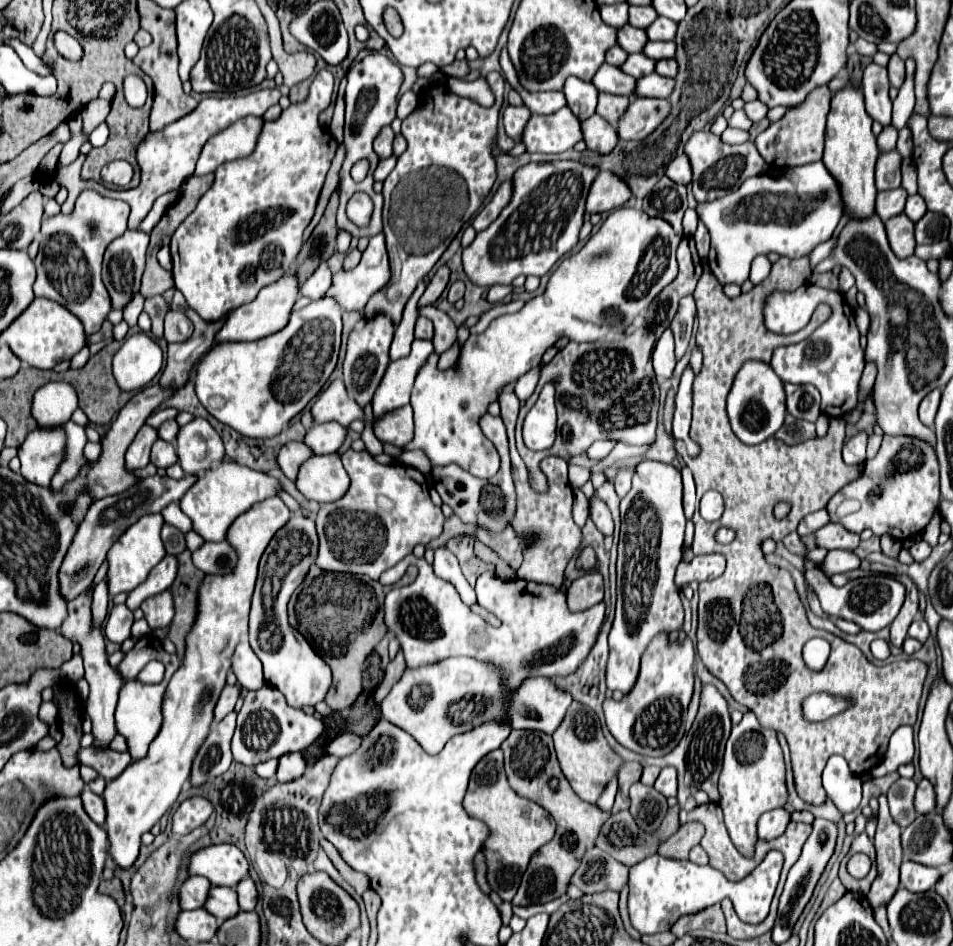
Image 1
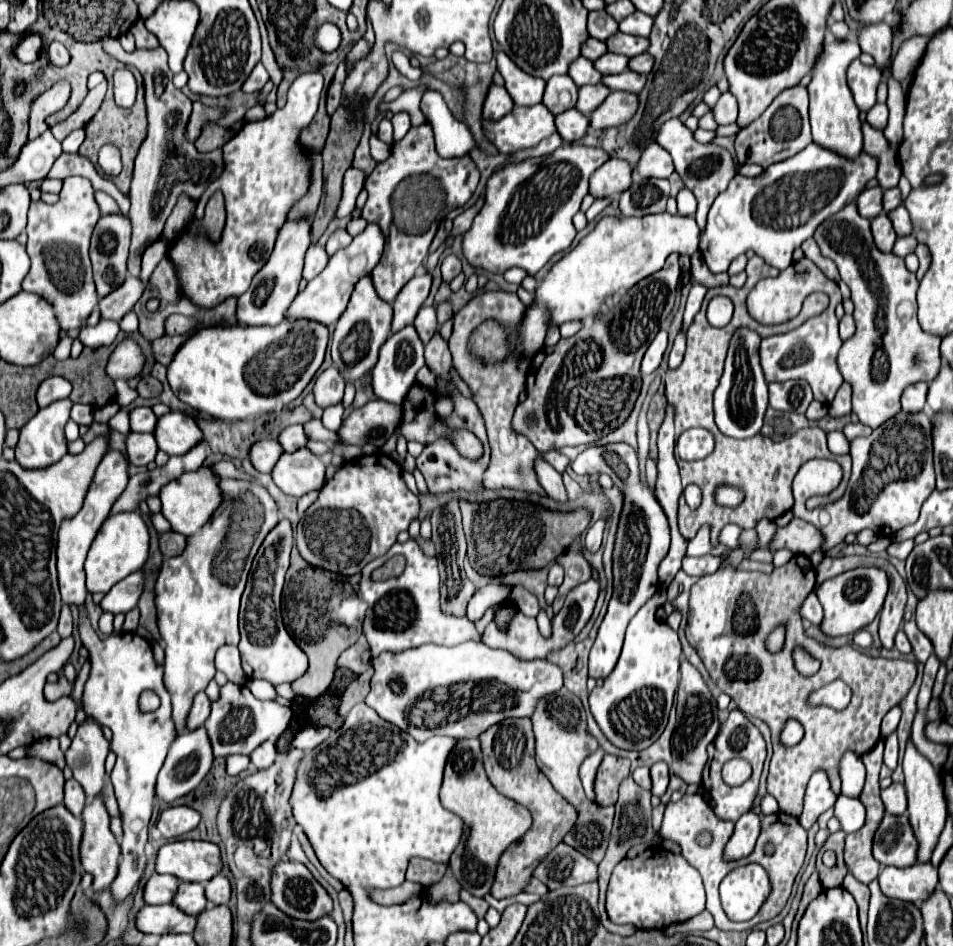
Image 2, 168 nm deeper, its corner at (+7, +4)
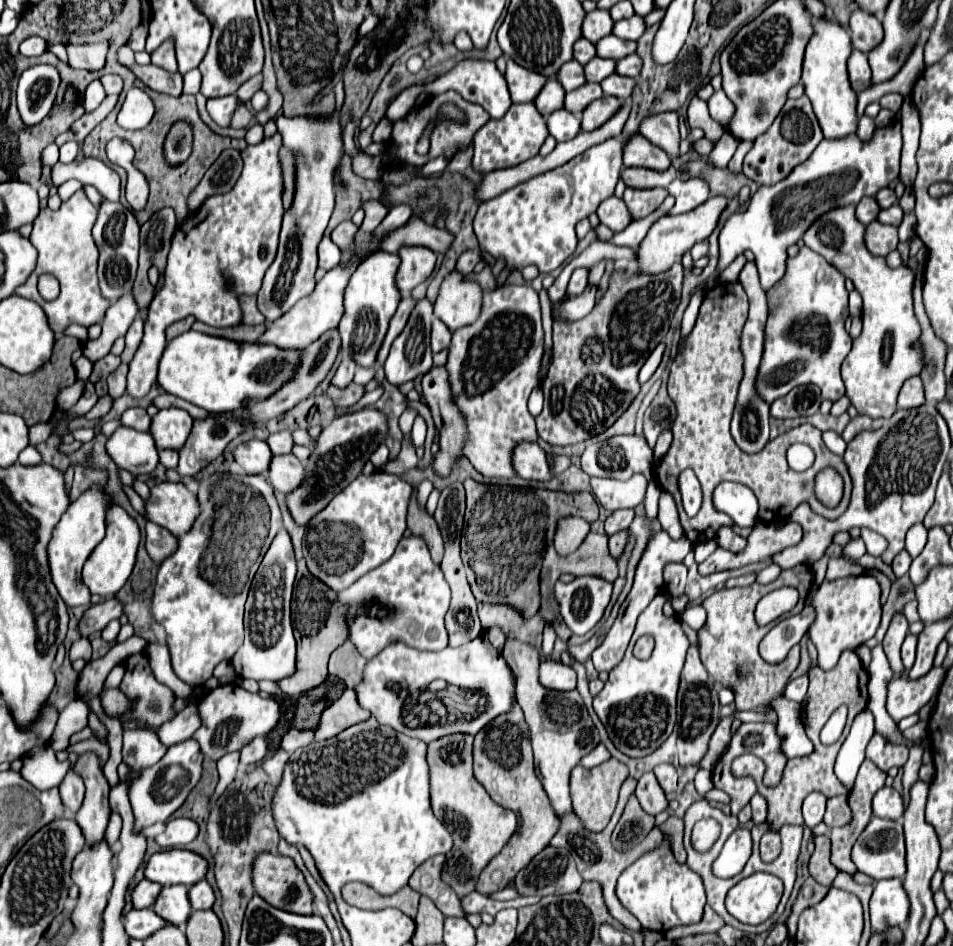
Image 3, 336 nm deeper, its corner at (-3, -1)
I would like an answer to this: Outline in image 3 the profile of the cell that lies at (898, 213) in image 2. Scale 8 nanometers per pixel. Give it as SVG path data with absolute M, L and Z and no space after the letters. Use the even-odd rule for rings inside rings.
M894 204L894 206L886 208L886 210L880 210L880 214L878 214L878 222L882 222L882 224L892 224L892 226L898 226L898 224L902 222L902 216L904 216L902 208L900 208L898 204Z

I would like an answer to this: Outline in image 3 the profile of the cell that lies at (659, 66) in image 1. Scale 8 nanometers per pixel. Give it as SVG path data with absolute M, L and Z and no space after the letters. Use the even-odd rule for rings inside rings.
M624 56L622 60L616 60L616 74L620 76L638 76L640 74L640 58L638 56Z

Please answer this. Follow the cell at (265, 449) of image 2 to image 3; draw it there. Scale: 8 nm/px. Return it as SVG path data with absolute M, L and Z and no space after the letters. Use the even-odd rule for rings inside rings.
M250 440L250 442L238 444L232 456L246 474L266 474L270 460L272 460L272 452L268 444L262 440Z

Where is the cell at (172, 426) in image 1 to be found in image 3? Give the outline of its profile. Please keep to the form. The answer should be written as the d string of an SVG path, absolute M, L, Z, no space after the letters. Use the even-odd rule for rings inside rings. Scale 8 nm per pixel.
M128 408L122 418L120 418L122 426L134 428L134 430L148 430L150 428L150 416L146 414L144 408Z

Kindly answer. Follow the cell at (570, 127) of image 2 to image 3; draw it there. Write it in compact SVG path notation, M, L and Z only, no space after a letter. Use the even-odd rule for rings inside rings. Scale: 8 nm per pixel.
M562 108L562 110L546 116L546 128L548 128L550 136L556 138L556 142L572 140L580 132L580 116L574 116L572 112L566 112Z

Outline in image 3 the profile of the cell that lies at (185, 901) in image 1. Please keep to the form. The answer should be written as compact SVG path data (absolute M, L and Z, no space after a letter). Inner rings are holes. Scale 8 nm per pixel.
M140 880L140 882L130 890L130 904L132 904L132 908L150 908L150 904L154 904L160 888L162 888L162 886L156 884L156 882Z

